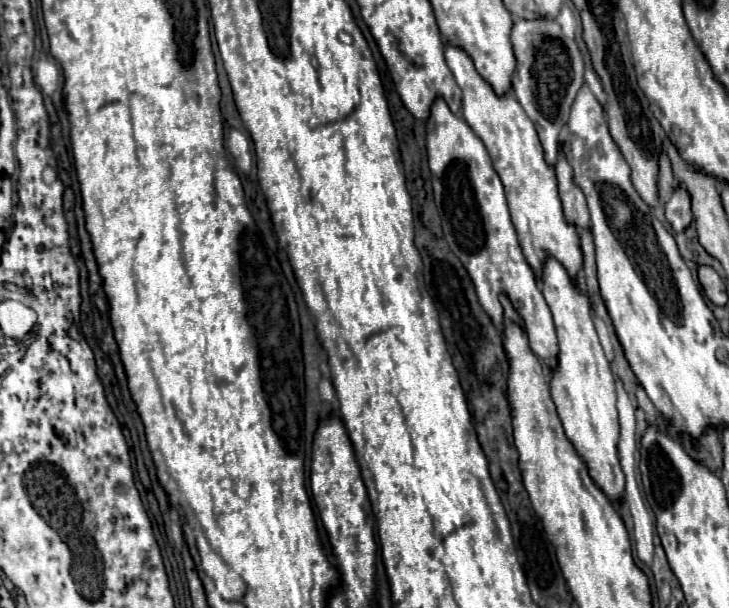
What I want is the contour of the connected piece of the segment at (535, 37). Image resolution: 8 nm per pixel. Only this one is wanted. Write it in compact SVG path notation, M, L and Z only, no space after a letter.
M517 19L511 33L511 43L517 57L517 69L513 73L513 95L525 109L527 117L535 123L539 139L545 149L547 163L555 165L559 131L569 119L569 109L575 101L577 91L583 85L583 61L575 65L573 53L567 51L563 43L561 27L555 19L537 19L525 21Z

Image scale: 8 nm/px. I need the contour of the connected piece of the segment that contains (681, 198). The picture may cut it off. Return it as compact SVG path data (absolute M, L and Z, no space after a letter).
M683 187L675 189L671 199L665 203L665 219L671 223L675 233L683 233L689 227L689 223L693 221L691 199Z

